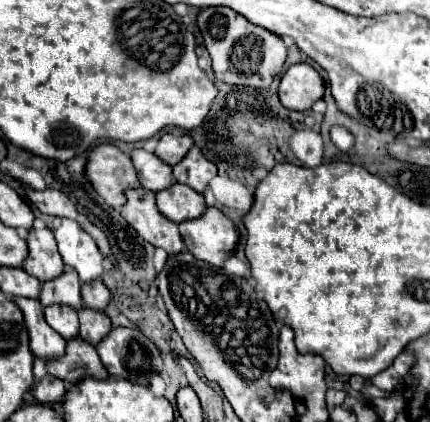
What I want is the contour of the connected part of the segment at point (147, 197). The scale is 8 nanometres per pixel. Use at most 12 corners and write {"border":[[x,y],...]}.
{"border":[[126,191],[122,217],[168,255],[186,249],[178,225],[156,207],[156,193]]}

